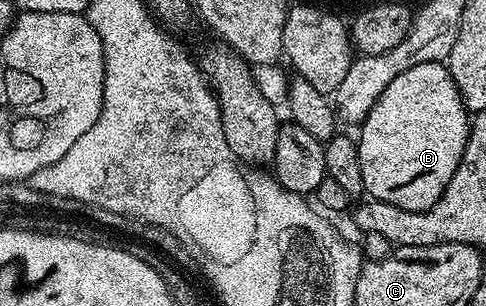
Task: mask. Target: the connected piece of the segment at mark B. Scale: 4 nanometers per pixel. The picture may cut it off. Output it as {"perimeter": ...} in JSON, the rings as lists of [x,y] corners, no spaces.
{"perimeter":[[[425,62],[421,66],[413,66],[413,70],[397,74],[397,78],[385,86],[373,110],[369,110],[358,129],[357,143],[364,193],[373,200],[393,202],[393,206],[401,206],[401,210],[424,212],[431,208],[433,202],[441,198],[445,186],[449,186],[449,178],[453,178],[465,154],[468,131],[469,113],[463,107],[463,99],[446,63]]]}

